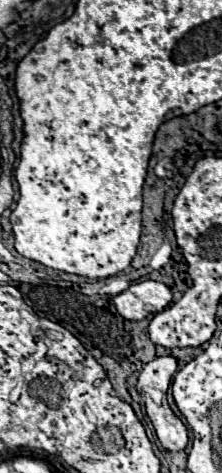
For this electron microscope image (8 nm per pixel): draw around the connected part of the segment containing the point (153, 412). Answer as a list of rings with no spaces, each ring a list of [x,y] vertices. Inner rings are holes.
[[[161,356],[161,358],[155,358],[151,360],[149,364],[145,364],[145,368],[141,370],[139,374],[139,380],[137,380],[137,392],[143,396],[145,400],[145,412],[149,416],[149,420],[153,422],[155,426],[155,434],[161,442],[161,446],[167,450],[167,452],[179,452],[179,450],[185,450],[187,446],[187,428],[185,424],[173,414],[173,410],[169,408],[167,404],[167,388],[169,388],[169,382],[173,378],[173,374],[177,372],[177,360],[173,356]]]

